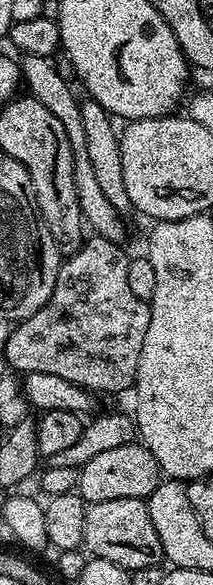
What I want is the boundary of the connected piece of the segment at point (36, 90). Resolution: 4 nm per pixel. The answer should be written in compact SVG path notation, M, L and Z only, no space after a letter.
M21 55L19 66L21 68L21 77L23 80L24 90L39 105L44 105L46 109L51 109L55 117L63 125L64 131L67 132L67 141L71 141L73 150L73 176L75 177L75 193L79 197L79 209L81 210L82 220L87 224L88 230L93 235L103 237L112 243L124 244L125 240L125 223L122 212L107 201L101 186L97 184L95 173L91 169L91 157L87 157L87 137L83 137L83 117L81 116L81 104L79 95L69 88L69 83L63 76L57 72L56 62L47 57L31 57L30 55Z

